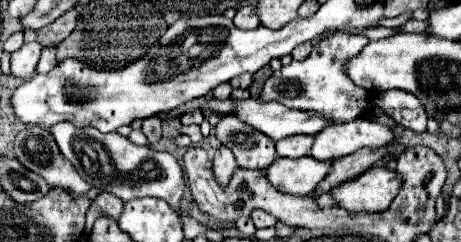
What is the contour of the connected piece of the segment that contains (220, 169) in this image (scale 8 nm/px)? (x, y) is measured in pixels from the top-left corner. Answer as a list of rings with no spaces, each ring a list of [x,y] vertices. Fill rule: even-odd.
[[[219,148],[215,152],[215,160],[213,160],[213,172],[215,172],[215,180],[219,182],[221,188],[225,188],[235,172],[237,164],[235,164],[235,158],[231,156],[231,150],[229,148]]]

